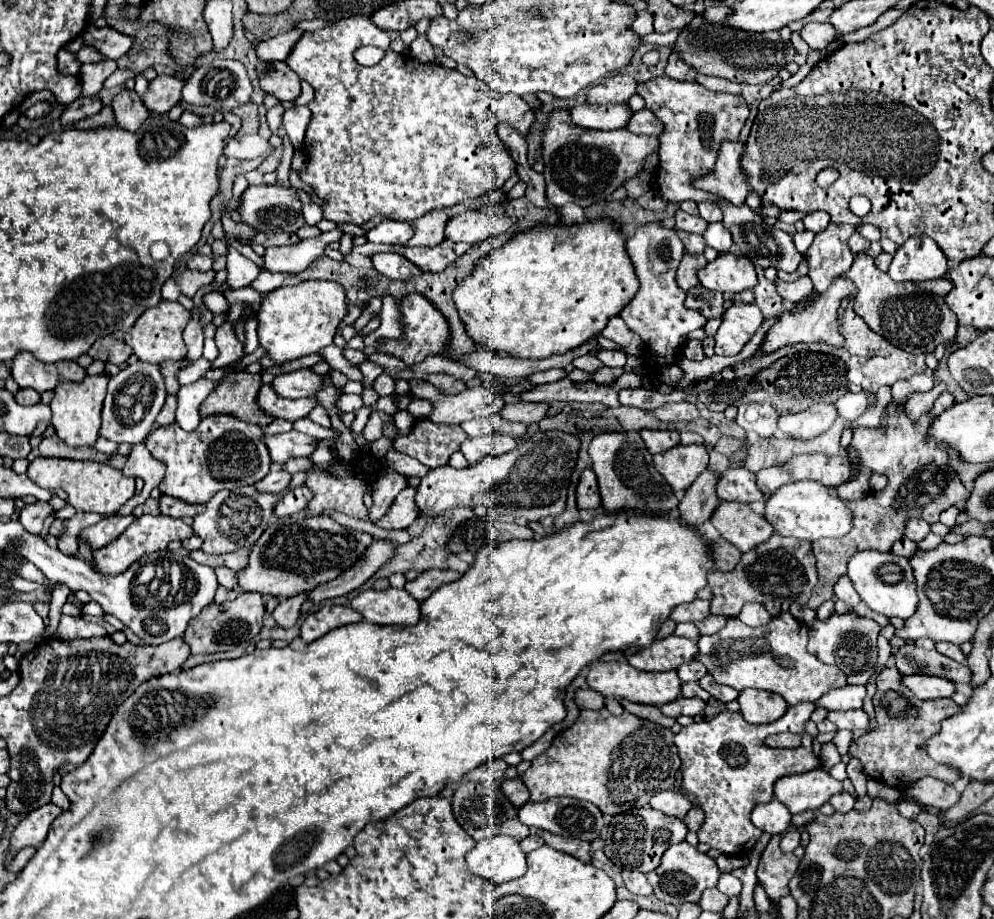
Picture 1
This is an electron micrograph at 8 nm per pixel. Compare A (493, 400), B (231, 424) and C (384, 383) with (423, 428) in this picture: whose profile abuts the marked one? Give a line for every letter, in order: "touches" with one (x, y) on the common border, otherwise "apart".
A: touches (440, 424)
B: apart
C: apart

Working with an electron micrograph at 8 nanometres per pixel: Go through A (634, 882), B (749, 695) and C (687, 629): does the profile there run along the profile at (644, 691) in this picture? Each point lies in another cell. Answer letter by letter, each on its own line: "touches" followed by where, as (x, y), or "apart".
A: apart
B: apart
C: apart

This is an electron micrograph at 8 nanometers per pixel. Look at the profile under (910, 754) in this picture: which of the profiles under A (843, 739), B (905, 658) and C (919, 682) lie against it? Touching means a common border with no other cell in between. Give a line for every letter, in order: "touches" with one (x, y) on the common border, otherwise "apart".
A: touches (849, 745)
B: touches (898, 671)
C: touches (918, 696)

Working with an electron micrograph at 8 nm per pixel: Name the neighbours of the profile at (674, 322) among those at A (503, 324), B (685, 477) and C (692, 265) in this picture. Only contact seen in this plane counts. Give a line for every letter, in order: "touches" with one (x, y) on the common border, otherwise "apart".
A: touches (635, 274)
B: apart
C: touches (676, 274)

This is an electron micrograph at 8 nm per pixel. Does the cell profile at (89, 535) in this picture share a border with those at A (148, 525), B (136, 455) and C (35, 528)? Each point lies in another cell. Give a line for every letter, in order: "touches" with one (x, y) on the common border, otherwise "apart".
A: touches (117, 537)
B: touches (123, 516)
C: apart

